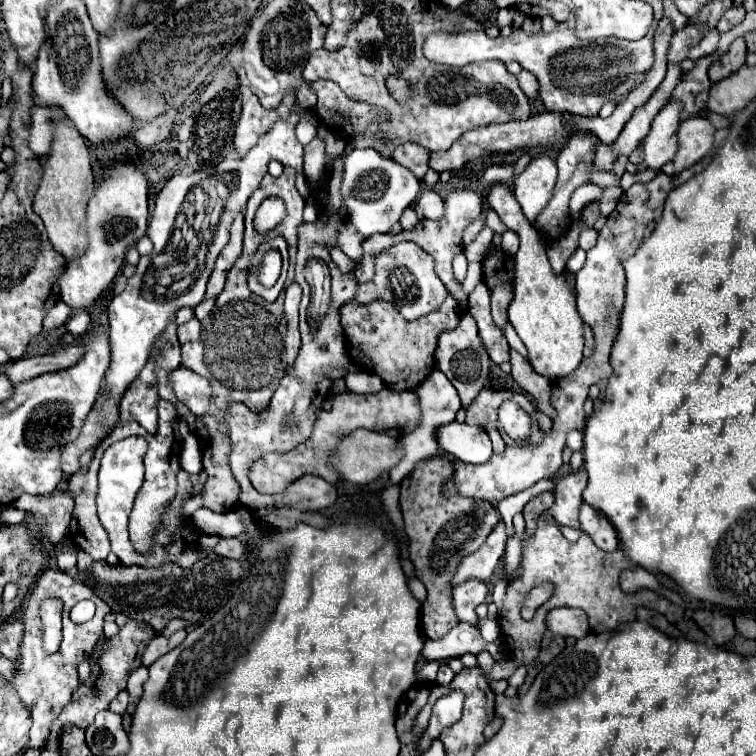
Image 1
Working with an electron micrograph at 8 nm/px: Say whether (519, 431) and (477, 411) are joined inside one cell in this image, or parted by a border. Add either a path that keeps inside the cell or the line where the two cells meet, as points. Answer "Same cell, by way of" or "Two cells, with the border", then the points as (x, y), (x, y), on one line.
Two cells, with the border (501, 431), (497, 414), (500, 405), (503, 405), (504, 401), (516, 401), (522, 409), (525, 409), (534, 417)

